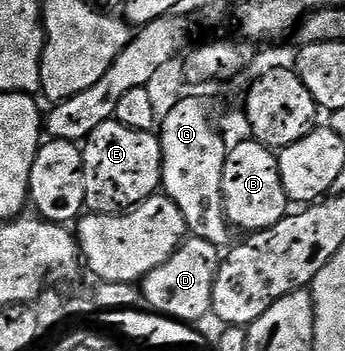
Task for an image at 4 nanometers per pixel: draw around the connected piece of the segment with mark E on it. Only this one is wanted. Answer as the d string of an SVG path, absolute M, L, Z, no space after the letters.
M115 120L106 124L98 124L88 138L83 139L84 183L86 184L85 207L94 214L122 214L135 208L140 202L152 197L161 189L162 148L160 139L151 130L135 130L126 128L126 124Z

